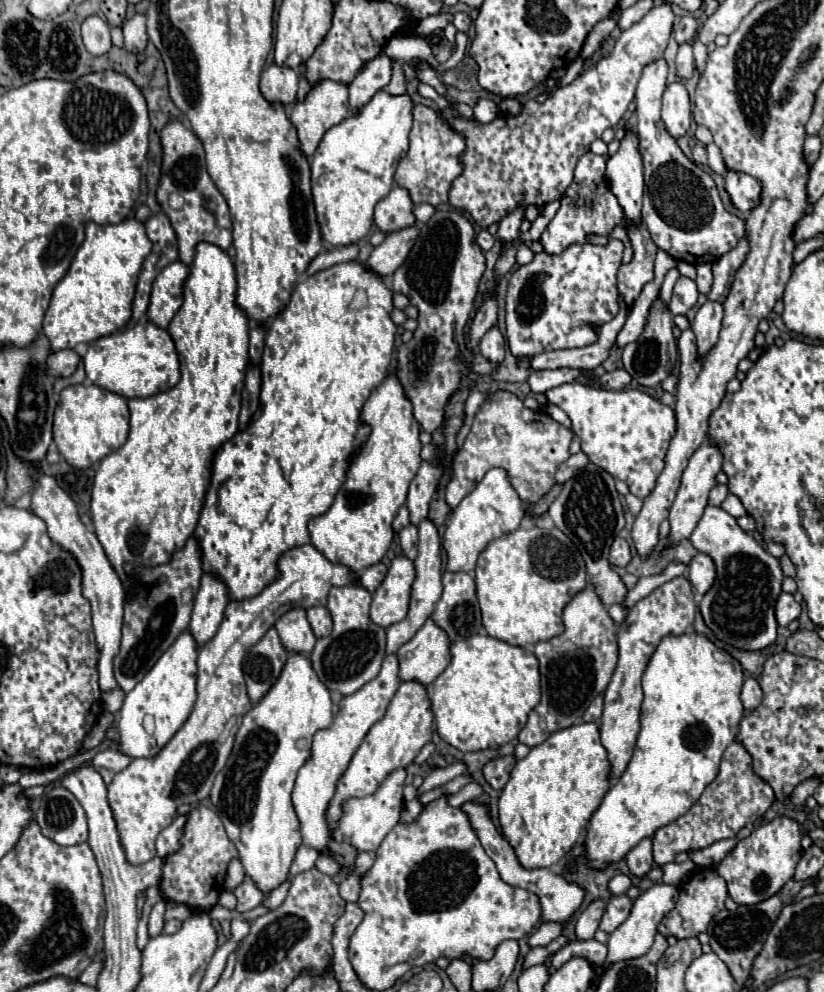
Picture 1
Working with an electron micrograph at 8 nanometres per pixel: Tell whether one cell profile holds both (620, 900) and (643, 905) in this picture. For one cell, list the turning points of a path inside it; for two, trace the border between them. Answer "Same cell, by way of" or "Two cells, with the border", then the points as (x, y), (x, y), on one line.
Two cells, with the border (609, 934), (613, 933), (621, 923), (627, 920), (633, 906), (633, 900)

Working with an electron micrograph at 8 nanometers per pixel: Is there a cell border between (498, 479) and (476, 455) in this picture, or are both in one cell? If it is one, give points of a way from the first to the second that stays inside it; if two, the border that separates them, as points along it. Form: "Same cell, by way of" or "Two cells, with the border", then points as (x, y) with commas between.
Two cells, with the border (463, 499), (475, 489), (489, 469), (502, 467), (505, 471), (508, 471), (513, 487), (517, 490), (519, 497), (526, 506)

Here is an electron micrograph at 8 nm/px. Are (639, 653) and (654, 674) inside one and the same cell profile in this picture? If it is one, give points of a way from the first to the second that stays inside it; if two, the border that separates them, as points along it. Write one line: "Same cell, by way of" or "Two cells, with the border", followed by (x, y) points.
Two cells, with the border (640, 714), (644, 697), (642, 676), (649, 664), (650, 658), (655, 652), (655, 645), (659, 645), (663, 637), (679, 636), (688, 633)

